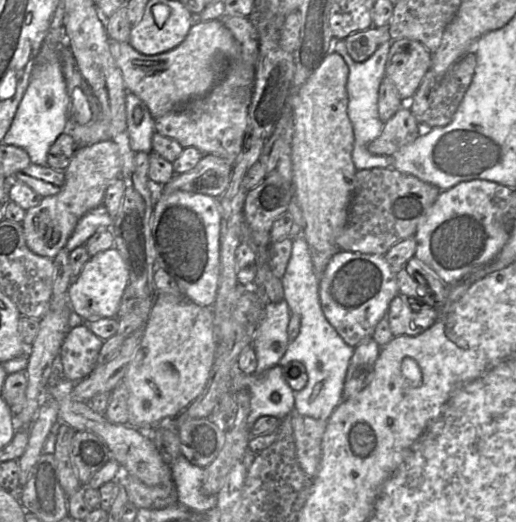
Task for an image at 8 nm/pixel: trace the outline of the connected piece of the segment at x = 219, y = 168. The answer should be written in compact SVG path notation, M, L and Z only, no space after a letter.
M206 154L192 170L175 174L165 185L154 187L158 188L158 194L182 190L219 198L229 186L232 169L233 166L224 159Z

